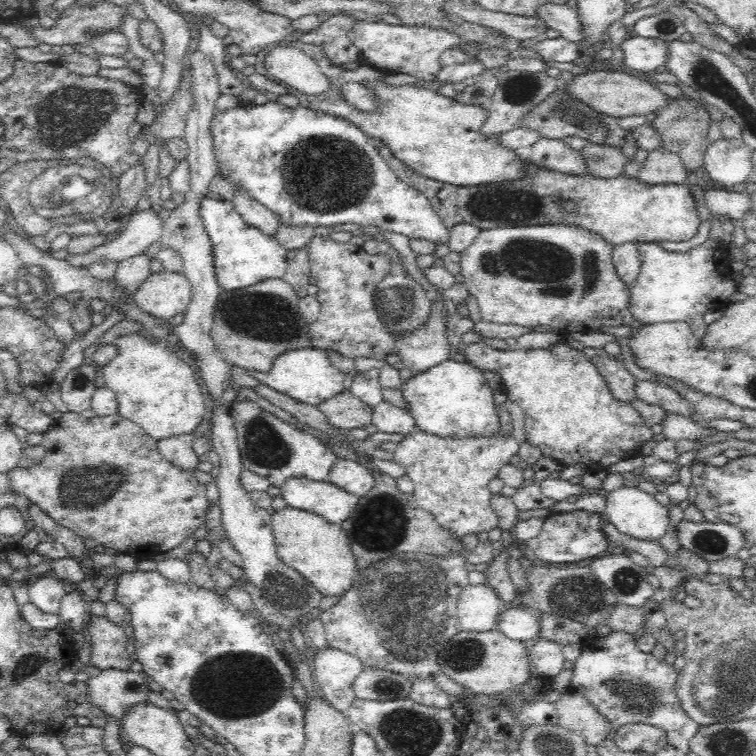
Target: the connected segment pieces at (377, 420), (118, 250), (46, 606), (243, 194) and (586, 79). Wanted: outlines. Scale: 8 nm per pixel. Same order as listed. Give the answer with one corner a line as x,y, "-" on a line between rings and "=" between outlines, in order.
386,400
372,409
371,424
375,425
378,432
388,432
388,434
407,435
417,428
414,417
410,413
=
156,210
136,211
131,215
131,220
124,231
119,236
115,236
110,242
84,254
72,255
64,253
62,256
75,267
87,267
88,264
96,260
123,260
138,256
160,240
164,228
164,220
=
51,574
30,580
30,603
35,604
42,612
58,615
62,599
66,593
64,582
=
221,173
220,175
232,186
234,208
238,214
242,215
246,224
255,226
264,234
274,236
274,232
278,228
279,218
263,204
260,204
245,188
242,188
241,184
233,182
229,176
223,176
=
616,70
592,72
592,74
584,74
584,76
577,75
574,82
568,85
568,93
591,106
596,112
615,119
656,114
674,102
654,83

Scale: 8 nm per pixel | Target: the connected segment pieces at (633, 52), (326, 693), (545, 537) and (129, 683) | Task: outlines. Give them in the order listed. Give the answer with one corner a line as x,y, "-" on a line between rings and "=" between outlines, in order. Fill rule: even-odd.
629,35
620,48
624,51
621,66
652,75
670,58
670,42
661,39
639,38
=
329,647
310,654
315,691
336,710
346,712
356,699
353,682
365,666
358,657
=
574,510
568,513
551,514
544,519
540,533
527,541
522,549
530,554
534,561
541,561
547,565
576,563
585,559
596,559
606,552
610,541
604,533
605,522
600,513
588,513
=
106,669
101,670
95,677
89,677
87,680
88,690
91,694
91,702
94,706
103,710
107,716
122,719
128,706
138,704
138,702
147,702
149,680
142,673
136,673
130,670

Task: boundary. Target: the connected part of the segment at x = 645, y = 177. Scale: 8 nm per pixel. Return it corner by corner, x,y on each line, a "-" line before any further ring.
663,147
648,154
641,164
637,177
646,184
659,185
662,183
683,184
688,176
678,154
669,152

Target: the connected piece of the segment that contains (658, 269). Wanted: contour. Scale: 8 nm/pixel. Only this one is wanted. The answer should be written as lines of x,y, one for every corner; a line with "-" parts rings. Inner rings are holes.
708,236
698,246
686,252
668,251
658,242
639,244
641,271
629,285
630,310
635,320
645,325
686,323
696,339
701,339
707,324
704,314
726,307
730,296
737,292
730,270
728,245

